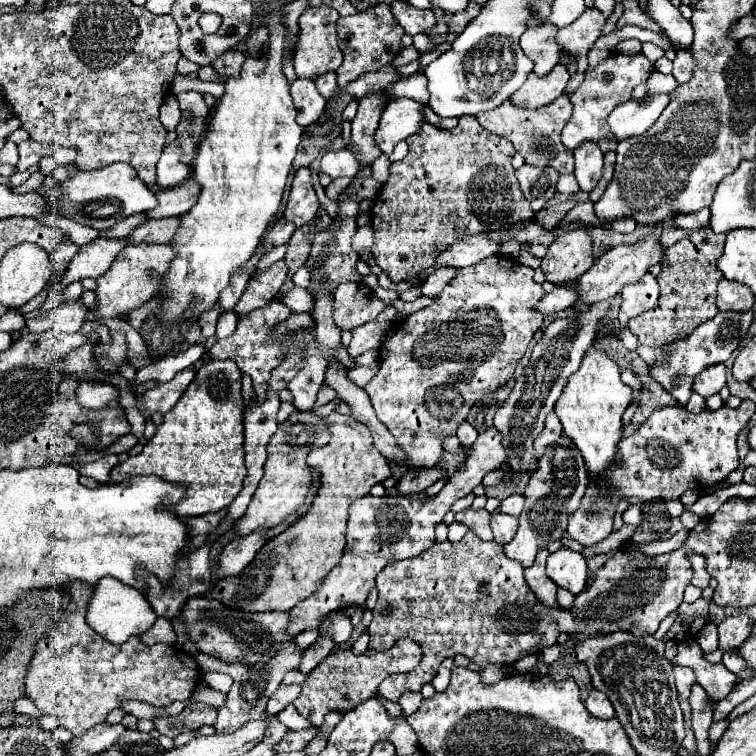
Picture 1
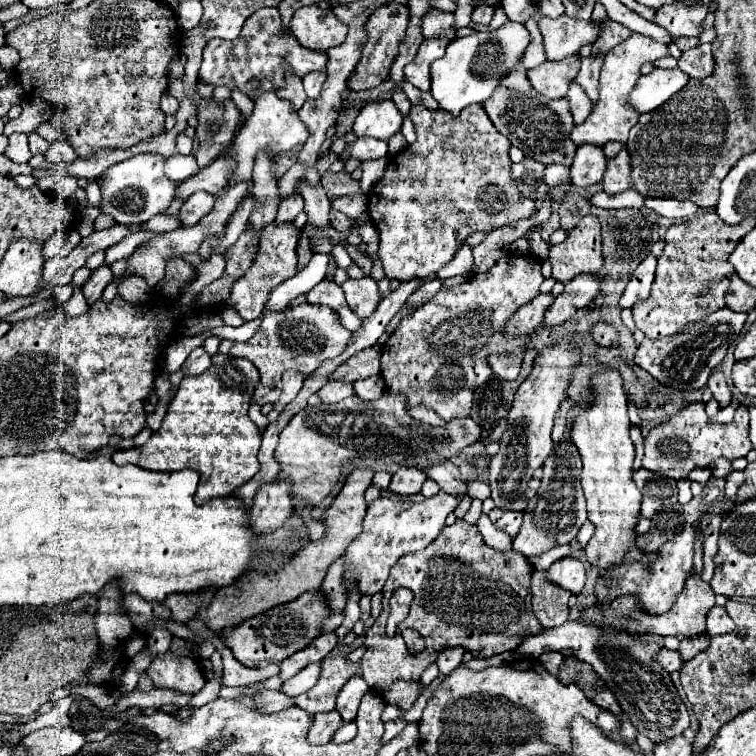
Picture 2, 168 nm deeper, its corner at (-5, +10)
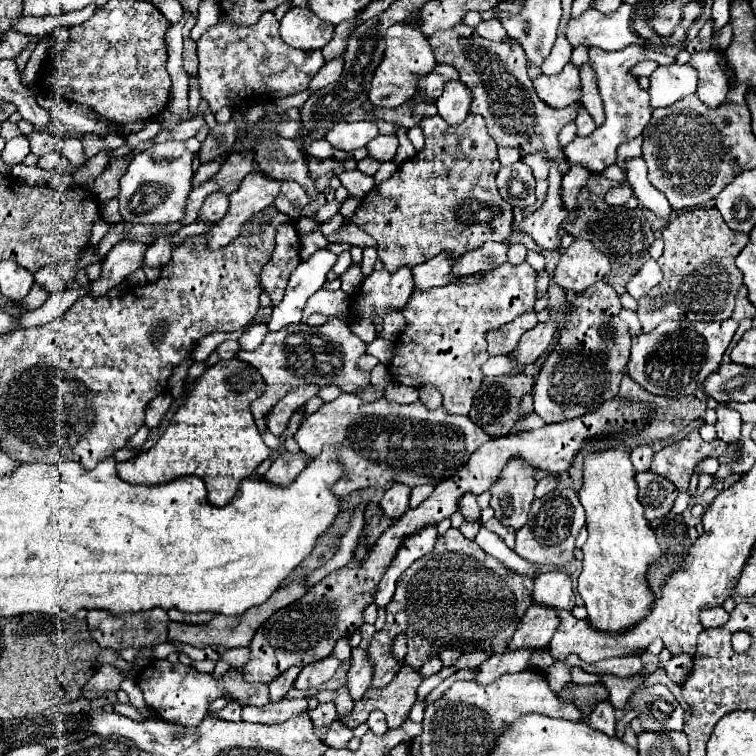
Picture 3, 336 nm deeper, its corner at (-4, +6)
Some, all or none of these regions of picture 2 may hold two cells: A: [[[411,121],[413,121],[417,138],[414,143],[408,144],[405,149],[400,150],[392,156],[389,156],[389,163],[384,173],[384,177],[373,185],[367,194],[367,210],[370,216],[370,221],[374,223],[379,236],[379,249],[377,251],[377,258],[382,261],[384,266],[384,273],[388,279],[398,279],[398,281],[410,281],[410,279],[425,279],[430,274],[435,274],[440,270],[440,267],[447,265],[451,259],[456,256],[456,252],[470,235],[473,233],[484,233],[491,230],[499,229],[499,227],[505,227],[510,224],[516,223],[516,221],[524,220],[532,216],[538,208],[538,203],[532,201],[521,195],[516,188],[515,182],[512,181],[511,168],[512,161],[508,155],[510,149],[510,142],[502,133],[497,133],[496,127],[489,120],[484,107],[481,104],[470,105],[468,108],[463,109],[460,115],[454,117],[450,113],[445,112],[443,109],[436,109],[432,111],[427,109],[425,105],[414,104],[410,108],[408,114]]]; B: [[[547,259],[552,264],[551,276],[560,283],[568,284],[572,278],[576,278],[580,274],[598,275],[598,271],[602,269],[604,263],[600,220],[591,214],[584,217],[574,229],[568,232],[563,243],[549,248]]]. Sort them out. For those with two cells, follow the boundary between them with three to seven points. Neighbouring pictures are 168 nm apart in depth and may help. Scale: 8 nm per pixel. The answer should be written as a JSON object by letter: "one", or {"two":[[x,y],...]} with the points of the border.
{"A":"one","B":"one"}

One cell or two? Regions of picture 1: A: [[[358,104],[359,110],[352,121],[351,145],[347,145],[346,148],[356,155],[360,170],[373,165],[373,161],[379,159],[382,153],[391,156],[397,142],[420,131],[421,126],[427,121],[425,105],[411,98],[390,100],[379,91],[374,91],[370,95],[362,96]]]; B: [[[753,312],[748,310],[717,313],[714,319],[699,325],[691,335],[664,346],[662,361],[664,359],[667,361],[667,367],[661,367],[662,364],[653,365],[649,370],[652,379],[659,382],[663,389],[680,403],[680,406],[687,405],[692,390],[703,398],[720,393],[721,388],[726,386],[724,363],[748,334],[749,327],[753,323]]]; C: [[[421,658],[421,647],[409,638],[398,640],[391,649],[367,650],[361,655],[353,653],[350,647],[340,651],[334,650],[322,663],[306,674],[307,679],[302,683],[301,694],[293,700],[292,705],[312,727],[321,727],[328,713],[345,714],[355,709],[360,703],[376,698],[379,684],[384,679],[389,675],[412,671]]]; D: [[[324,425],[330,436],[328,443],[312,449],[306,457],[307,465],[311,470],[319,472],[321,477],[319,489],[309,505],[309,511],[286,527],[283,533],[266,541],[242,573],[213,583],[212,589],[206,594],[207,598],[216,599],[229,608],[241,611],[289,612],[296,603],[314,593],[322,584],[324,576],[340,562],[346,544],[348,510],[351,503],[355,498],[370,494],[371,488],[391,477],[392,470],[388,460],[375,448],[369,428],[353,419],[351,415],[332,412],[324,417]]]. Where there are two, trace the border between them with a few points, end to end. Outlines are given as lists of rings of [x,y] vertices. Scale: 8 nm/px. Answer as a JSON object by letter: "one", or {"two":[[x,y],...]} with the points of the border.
{"A":{"two":[[387,99],[383,104],[373,135],[374,143],[382,152]]},"B":{"two":[[723,363],[716,362],[710,364],[699,372],[693,378],[692,389]]},"C":"one","D":"one"}

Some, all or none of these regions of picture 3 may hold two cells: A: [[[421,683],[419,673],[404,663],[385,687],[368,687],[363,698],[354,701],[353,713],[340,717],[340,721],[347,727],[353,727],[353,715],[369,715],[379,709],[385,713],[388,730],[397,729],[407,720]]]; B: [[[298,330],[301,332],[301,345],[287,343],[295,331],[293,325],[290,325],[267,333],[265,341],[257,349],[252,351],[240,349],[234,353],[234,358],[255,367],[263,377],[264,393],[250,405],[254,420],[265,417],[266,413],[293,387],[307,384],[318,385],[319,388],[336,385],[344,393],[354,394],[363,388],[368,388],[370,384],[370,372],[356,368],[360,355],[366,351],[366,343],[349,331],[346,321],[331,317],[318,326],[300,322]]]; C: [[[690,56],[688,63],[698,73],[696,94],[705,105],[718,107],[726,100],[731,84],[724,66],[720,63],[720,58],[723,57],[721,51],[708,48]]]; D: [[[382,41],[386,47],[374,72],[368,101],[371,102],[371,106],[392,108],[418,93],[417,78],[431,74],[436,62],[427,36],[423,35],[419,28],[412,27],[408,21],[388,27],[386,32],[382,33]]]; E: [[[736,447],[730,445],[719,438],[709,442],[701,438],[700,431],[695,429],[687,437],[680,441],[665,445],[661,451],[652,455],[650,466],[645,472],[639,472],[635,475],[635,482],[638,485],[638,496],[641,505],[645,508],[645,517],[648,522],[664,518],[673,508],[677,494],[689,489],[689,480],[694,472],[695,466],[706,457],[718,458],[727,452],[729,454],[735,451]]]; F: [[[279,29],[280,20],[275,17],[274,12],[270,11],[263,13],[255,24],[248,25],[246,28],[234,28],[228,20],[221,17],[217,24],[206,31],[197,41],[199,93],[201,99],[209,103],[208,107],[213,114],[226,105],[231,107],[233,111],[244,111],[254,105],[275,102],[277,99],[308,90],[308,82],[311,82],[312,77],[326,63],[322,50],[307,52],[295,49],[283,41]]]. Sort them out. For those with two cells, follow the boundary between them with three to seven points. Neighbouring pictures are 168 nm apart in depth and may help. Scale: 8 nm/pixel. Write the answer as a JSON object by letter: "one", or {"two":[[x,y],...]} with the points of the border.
{"A":"one","B":"one","C":"one","D":"one","E":{"two":[[647,470],[670,480],[679,492]]},"F":"one"}

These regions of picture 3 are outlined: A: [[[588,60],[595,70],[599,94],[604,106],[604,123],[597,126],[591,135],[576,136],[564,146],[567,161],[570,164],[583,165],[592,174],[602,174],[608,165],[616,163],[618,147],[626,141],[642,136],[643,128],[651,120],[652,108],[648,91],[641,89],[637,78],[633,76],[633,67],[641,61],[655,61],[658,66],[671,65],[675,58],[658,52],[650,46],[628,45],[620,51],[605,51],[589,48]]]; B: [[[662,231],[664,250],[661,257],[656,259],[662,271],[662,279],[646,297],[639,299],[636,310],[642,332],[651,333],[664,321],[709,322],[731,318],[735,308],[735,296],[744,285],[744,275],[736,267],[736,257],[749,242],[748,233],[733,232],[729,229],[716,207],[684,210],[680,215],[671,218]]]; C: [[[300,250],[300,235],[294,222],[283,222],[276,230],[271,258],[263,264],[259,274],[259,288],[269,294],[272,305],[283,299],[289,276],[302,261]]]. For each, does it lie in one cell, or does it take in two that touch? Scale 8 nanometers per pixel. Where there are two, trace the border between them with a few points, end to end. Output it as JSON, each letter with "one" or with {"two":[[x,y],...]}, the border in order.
{"A":"one","B":"one","C":"one"}

